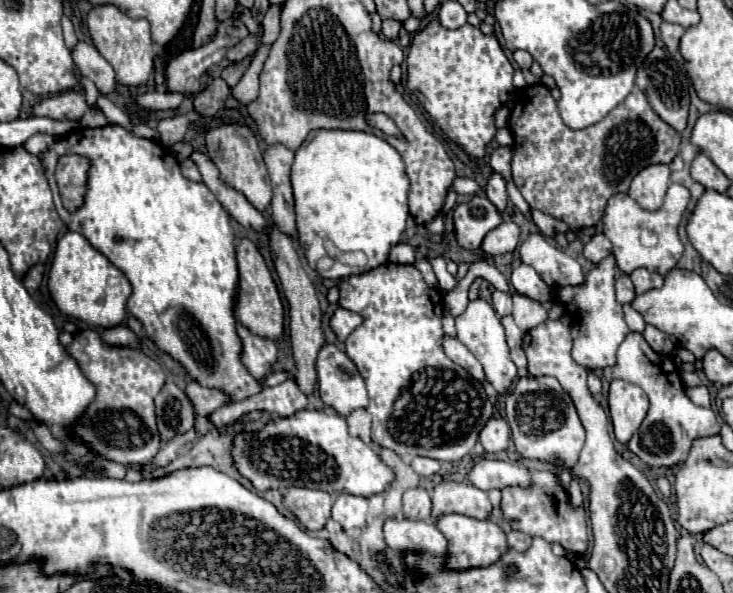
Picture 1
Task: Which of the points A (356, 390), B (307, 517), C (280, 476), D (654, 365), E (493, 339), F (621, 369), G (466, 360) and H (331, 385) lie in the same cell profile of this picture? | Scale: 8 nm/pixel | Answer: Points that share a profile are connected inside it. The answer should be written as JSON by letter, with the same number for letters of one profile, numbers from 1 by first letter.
{"A":1,"B":2,"C":3,"D":4,"E":5,"F":4,"G":6,"H":1}

